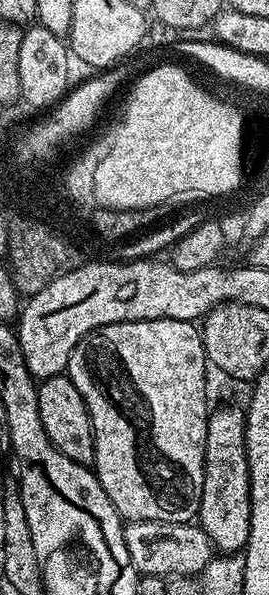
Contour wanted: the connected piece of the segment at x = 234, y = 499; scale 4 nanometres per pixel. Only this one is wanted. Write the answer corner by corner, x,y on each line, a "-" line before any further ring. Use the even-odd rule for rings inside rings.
236,405
213,408
206,427
206,455
198,524
212,541
213,550
236,555
248,548
250,539
250,475
244,434
245,410

